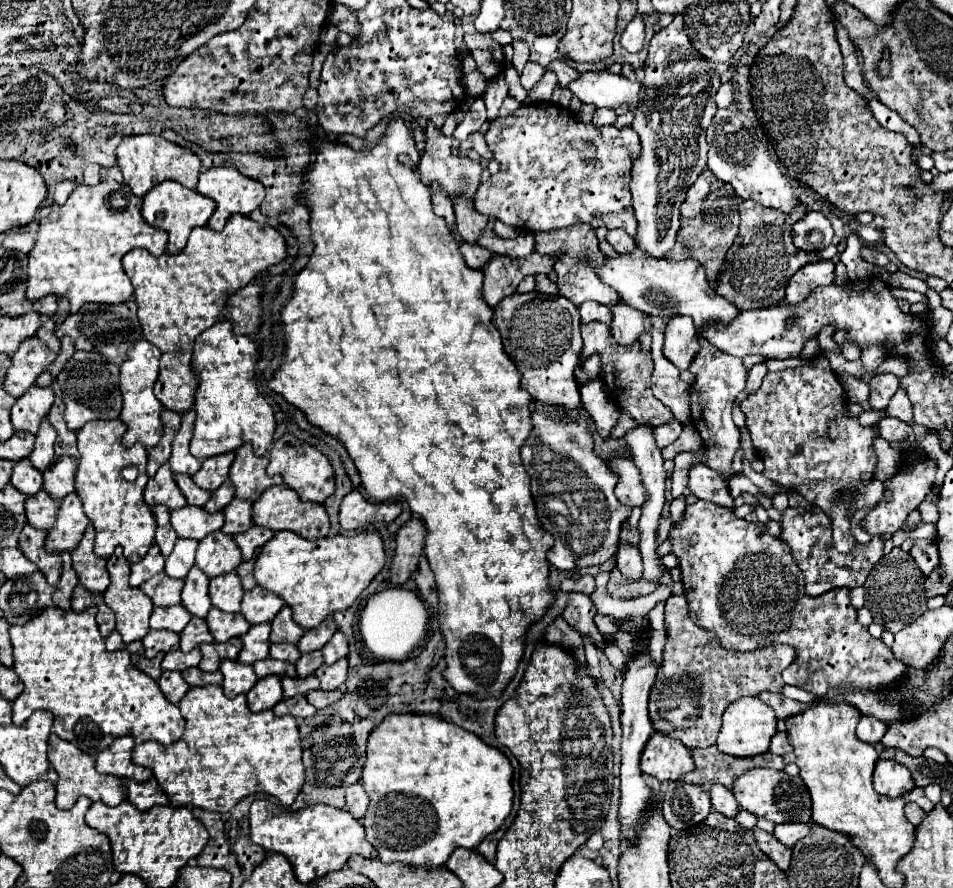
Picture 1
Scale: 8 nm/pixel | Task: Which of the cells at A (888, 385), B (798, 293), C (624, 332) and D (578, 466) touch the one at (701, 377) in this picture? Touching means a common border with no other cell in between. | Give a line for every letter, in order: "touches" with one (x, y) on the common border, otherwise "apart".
A: apart
B: apart
C: apart
D: apart

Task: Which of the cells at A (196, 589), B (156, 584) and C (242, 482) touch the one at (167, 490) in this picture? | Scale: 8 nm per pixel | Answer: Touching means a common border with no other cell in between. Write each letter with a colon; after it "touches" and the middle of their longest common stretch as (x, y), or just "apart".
A: apart
B: apart
C: apart

